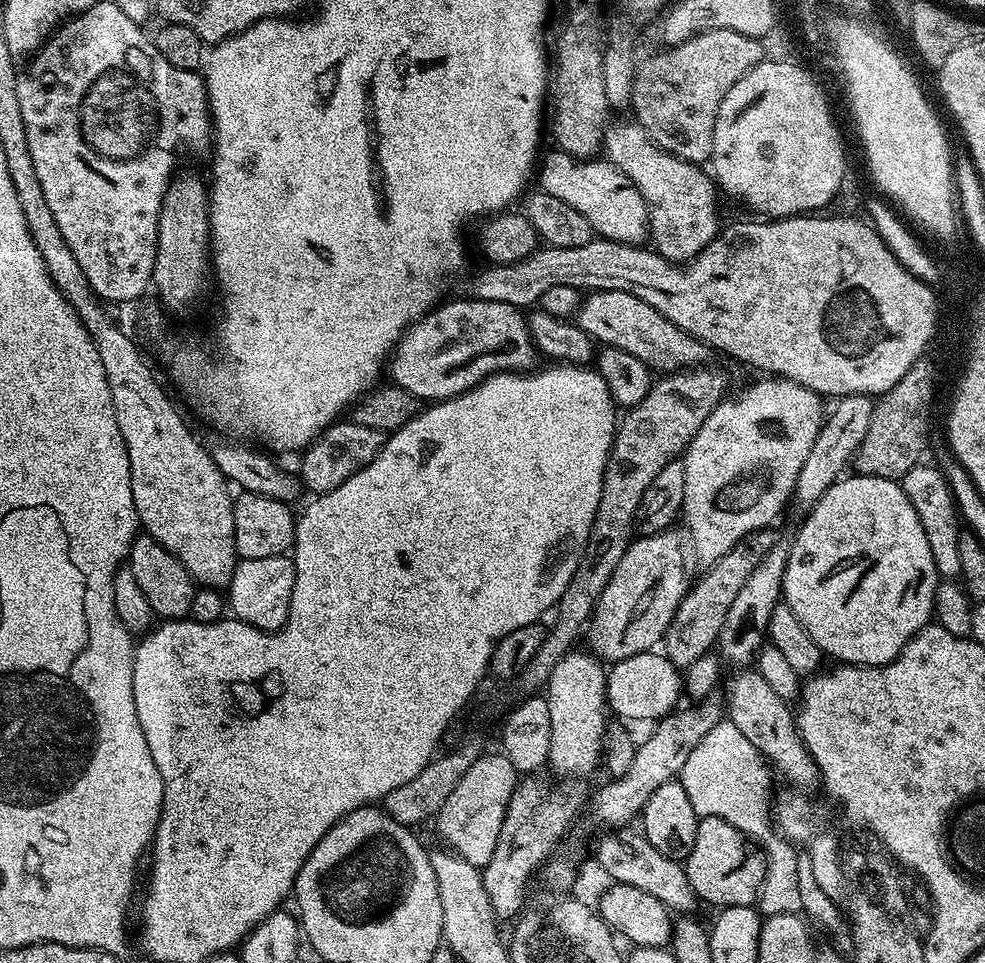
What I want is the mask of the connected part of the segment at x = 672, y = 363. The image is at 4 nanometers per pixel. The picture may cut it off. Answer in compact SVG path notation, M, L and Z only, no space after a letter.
M626 290L589 291L581 299L574 322L593 341L610 348L626 350L660 374L691 370L709 363L710 349L703 340L694 338L689 332L683 332L681 328L674 326L674 322L658 314L658 310L642 302L642 298Z

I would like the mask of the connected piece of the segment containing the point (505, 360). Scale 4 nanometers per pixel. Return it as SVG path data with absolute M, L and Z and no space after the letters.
M467 299L441 303L404 332L388 362L388 374L397 387L406 389L421 401L439 402L472 389L495 372L523 372L535 365L532 363L538 360L536 343L528 332L528 321L521 309L506 302Z

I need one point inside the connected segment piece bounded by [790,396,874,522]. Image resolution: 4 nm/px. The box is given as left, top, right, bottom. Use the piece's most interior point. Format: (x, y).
(846, 424)

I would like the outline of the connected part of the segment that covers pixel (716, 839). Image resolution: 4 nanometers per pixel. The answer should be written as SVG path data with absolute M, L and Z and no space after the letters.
M713 816L700 820L694 850L690 850L683 865L697 901L716 904L717 909L755 905L766 874L766 862L760 845L730 826L728 820Z

